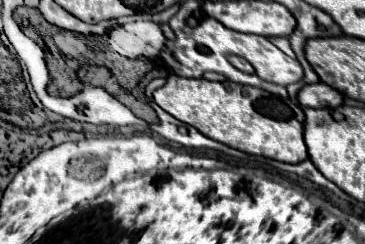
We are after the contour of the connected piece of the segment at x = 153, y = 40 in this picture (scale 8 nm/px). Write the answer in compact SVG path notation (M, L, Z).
M134 21L110 31L110 45L124 57L158 57L166 37L154 21Z

